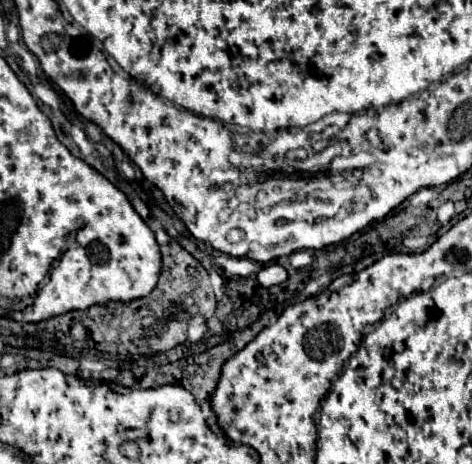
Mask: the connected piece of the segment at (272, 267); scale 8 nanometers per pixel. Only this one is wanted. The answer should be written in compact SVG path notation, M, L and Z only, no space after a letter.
M276 262L266 264L266 266L258 272L258 282L260 282L262 286L266 286L266 288L276 286L276 284L282 284L286 278L288 278L286 270L284 270L280 264L276 264Z

